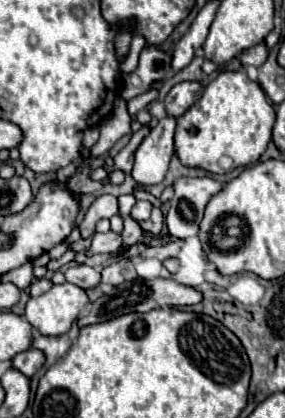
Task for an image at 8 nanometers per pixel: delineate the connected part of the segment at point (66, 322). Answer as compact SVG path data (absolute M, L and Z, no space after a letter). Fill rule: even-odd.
M72 283L52 285L52 289L44 295L30 297L30 301L26 303L24 317L42 335L60 337L70 331L72 323L84 311L86 305L88 297L84 289Z

